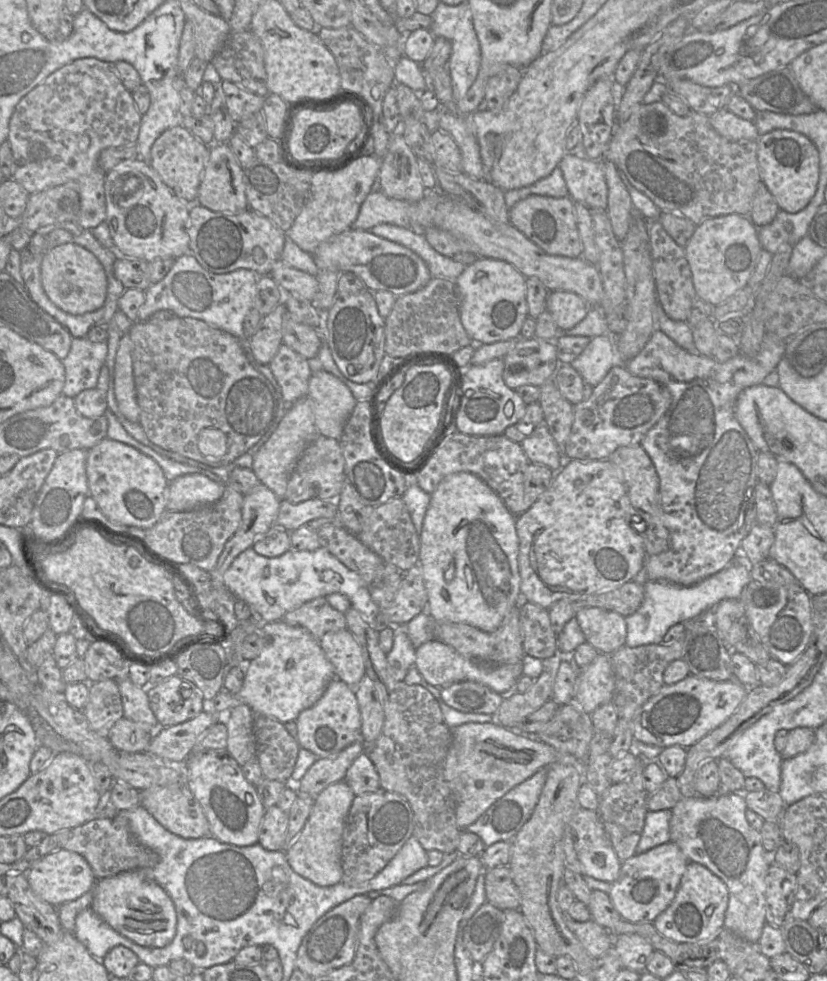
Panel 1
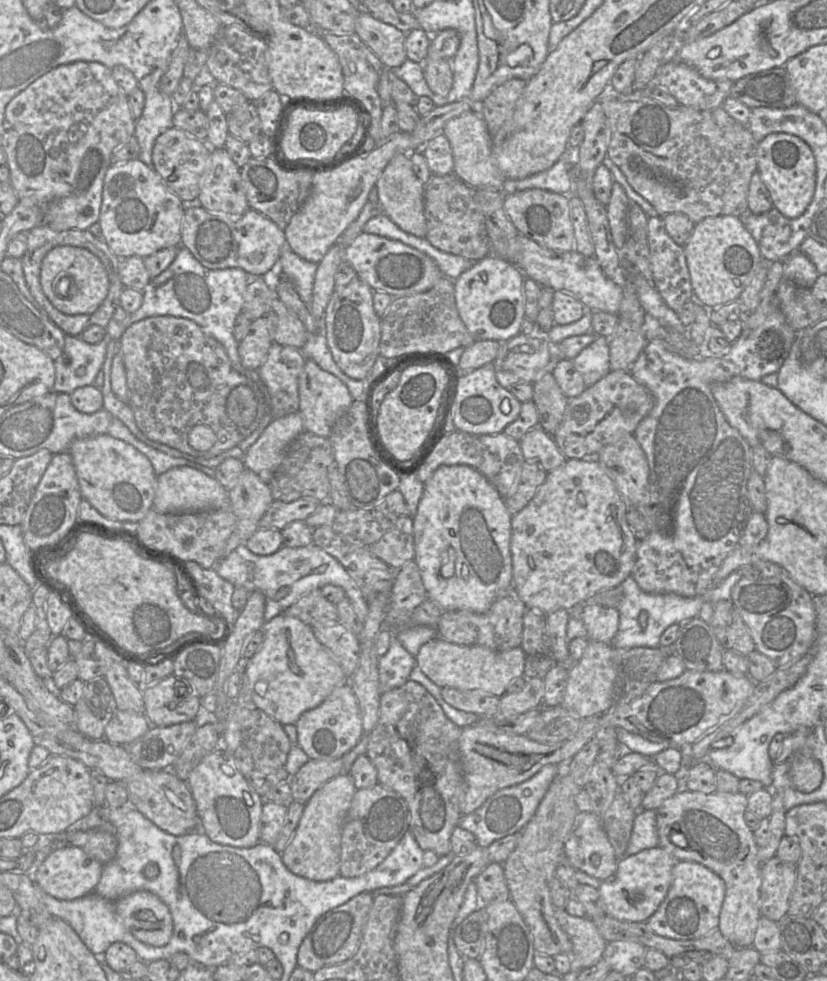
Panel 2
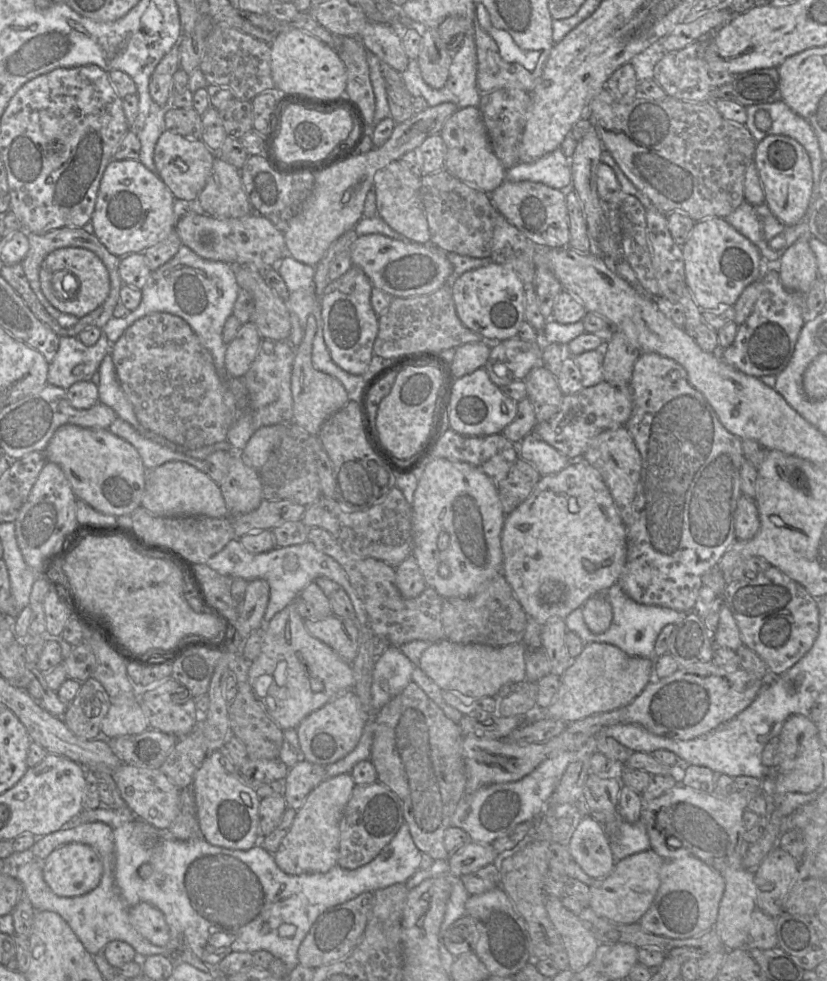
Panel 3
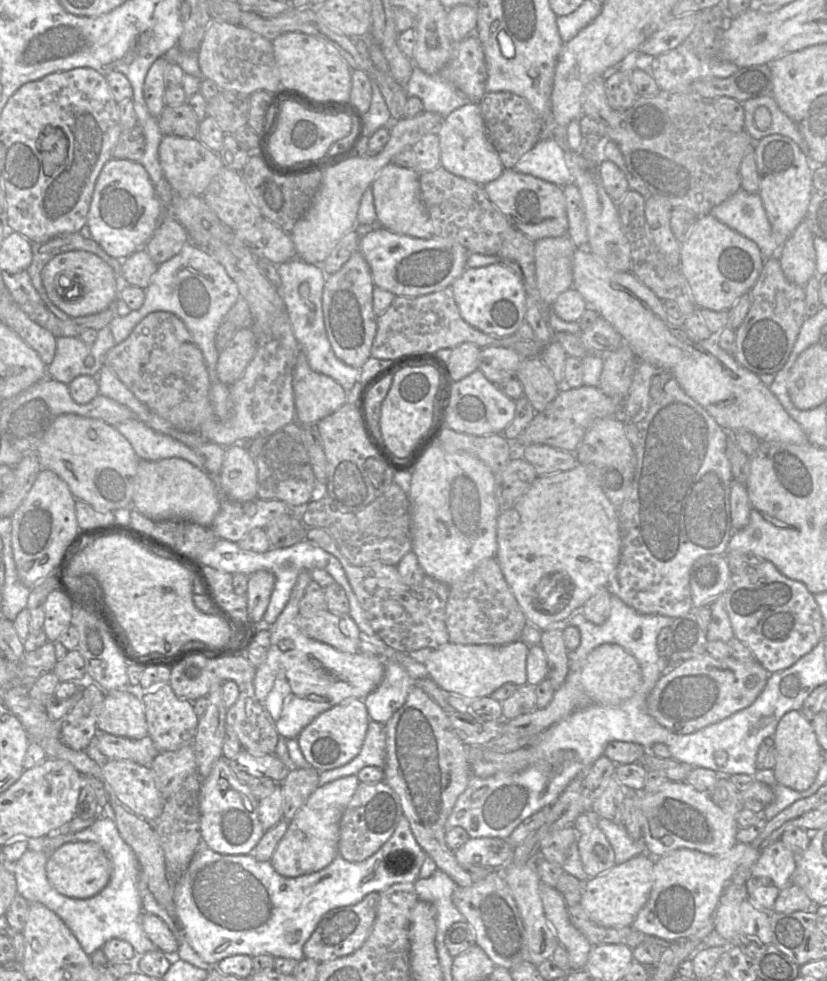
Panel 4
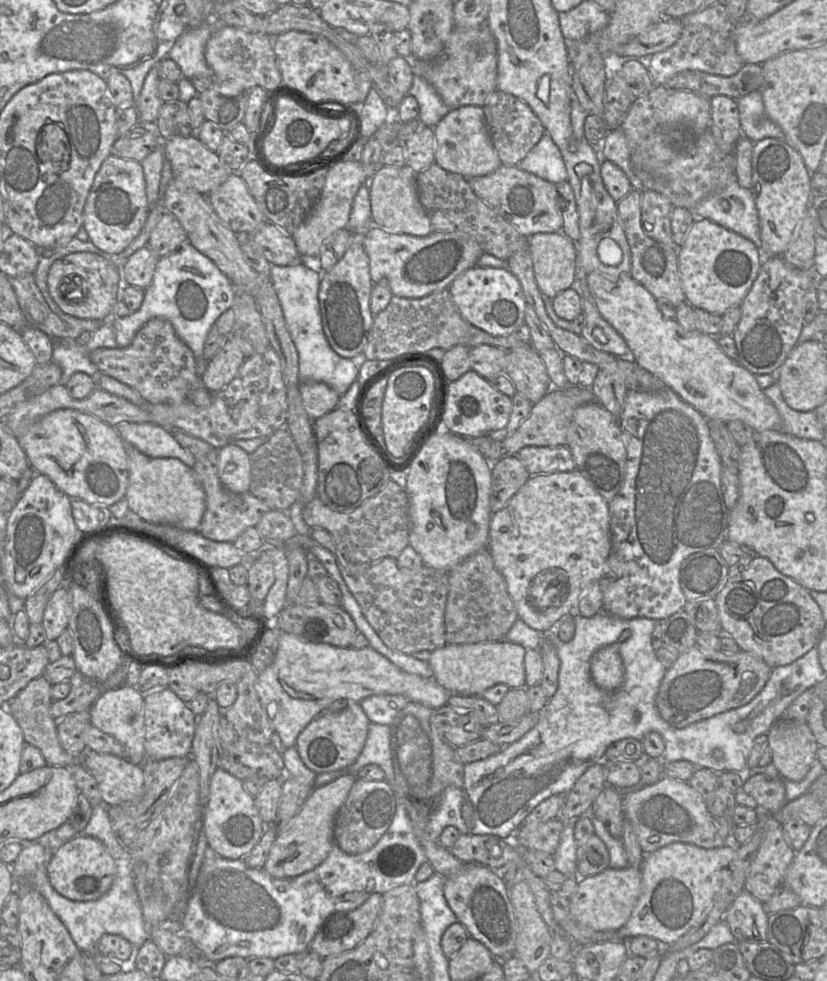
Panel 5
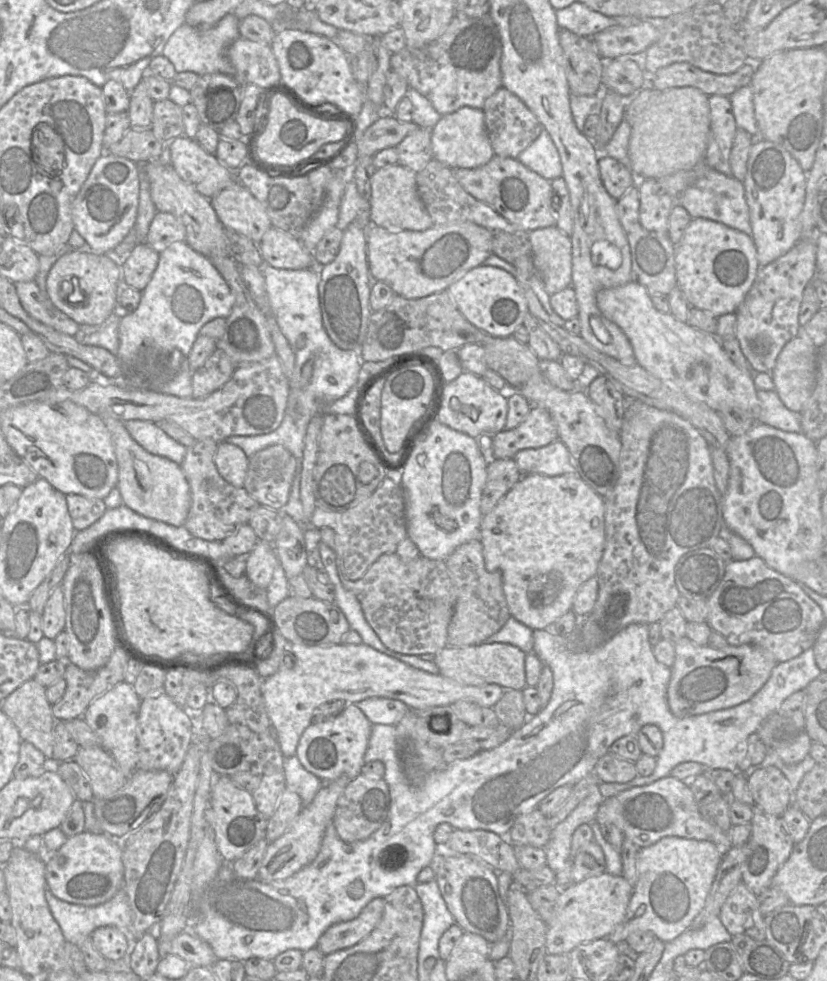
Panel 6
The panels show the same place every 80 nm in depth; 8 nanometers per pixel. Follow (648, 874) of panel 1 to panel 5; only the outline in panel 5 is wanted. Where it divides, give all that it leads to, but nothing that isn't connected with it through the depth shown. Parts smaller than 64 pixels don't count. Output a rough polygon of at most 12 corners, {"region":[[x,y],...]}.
{"region":[[640,867],[579,877],[569,899],[580,924],[618,931],[641,892]]}

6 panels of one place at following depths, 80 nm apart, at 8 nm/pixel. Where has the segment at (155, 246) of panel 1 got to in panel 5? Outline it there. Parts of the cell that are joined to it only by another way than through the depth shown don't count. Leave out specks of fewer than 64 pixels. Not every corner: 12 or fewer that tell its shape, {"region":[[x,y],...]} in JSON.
{"region":[[109,155],[83,227],[119,254],[149,210],[141,162]]}

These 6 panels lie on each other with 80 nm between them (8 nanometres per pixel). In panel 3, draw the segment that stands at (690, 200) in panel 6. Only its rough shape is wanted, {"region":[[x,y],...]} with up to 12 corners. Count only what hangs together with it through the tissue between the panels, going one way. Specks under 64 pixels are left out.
{"region":[[744,201],[724,219],[758,248],[769,266],[809,237],[810,204],[793,226],[766,203]]}

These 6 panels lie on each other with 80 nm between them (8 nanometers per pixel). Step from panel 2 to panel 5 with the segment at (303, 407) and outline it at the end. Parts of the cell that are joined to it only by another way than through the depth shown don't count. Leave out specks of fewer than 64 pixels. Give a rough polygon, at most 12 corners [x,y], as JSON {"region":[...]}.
{"region":[[300,382],[312,421],[334,410],[341,396],[327,384]]}

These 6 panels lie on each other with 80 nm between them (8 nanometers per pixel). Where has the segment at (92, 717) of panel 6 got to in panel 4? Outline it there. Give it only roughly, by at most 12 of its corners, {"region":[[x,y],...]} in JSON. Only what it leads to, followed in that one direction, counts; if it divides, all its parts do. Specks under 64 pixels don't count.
{"region":[[137,689],[106,693],[100,732],[130,739],[148,735]]}

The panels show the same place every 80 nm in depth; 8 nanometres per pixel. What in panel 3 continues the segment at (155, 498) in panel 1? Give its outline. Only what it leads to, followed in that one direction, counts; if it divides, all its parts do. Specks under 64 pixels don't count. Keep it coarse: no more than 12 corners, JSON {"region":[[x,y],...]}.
{"region":[[64,424],[44,454],[77,499],[130,515],[147,470],[109,429]]}

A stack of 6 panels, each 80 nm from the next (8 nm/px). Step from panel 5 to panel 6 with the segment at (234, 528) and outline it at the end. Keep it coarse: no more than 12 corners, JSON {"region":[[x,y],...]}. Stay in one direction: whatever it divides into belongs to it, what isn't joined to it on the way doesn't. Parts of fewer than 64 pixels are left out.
{"region":[[196,440],[179,465],[191,491],[184,526],[222,541],[260,506],[220,476],[217,442]]}

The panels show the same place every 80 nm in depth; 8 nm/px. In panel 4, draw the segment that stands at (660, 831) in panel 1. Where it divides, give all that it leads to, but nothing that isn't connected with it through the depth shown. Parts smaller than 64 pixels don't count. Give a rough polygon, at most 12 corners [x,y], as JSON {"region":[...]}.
{"region":[[596,818],[613,848],[615,864],[647,853],[643,837],[632,839],[622,822]]}

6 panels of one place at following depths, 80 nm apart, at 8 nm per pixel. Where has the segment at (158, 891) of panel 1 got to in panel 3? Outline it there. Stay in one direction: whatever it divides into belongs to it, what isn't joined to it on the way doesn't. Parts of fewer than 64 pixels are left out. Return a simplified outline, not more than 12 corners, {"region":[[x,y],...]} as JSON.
{"region":[[141,902],[129,922],[146,940],[165,946],[170,930],[163,913]]}

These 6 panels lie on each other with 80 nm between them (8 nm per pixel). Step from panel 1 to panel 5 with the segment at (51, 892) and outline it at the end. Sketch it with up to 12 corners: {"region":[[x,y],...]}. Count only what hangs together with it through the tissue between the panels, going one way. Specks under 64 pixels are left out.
{"region":[[77,834],[47,865],[53,888],[93,901],[116,866],[97,839]]}

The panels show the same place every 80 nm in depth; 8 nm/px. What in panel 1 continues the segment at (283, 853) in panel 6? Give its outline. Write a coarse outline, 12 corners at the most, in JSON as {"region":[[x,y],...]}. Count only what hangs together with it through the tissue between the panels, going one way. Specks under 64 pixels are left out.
{"region":[[346,781],[314,797],[285,851],[321,887],[342,881],[342,835],[355,796]]}

